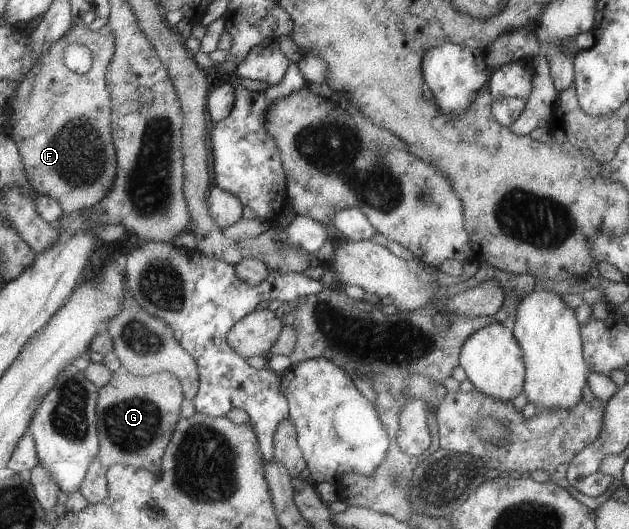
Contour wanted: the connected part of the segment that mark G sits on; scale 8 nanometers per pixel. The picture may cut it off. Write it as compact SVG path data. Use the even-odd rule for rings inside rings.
M118 372L113 373L110 381L98 388L98 451L87 466L86 475L78 487L79 493L89 504L97 504L107 495L106 471L114 464L151 473L159 471L167 442L181 418L180 407L185 399L181 395L181 386L175 375L169 372L148 376Z

